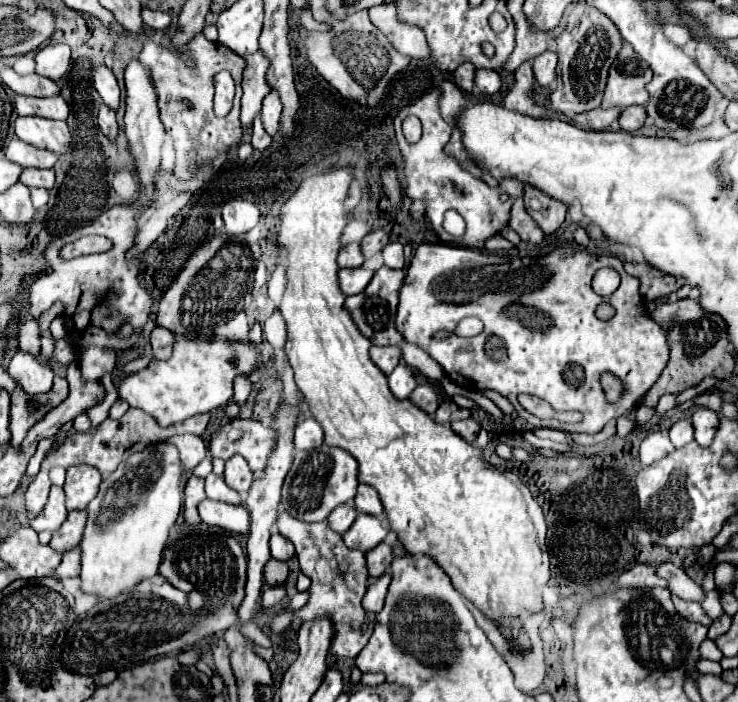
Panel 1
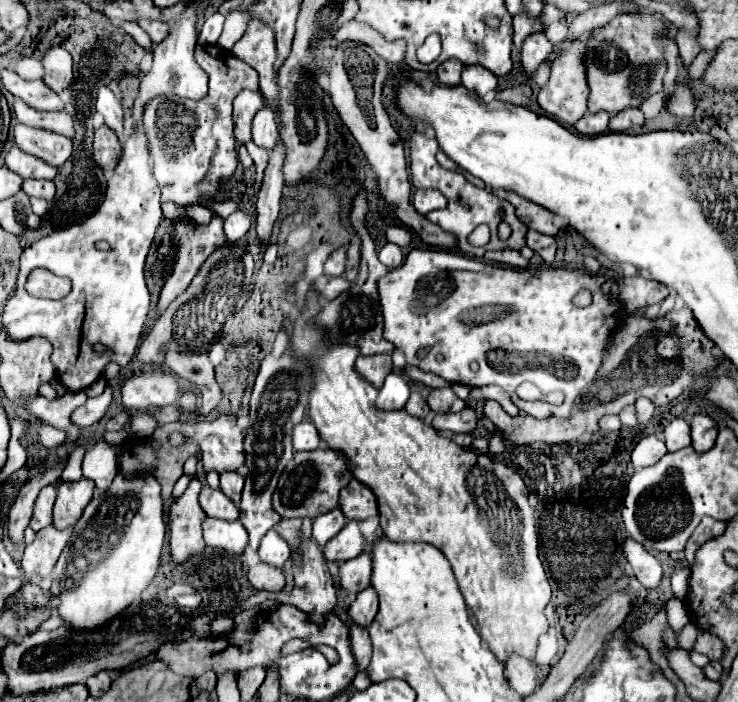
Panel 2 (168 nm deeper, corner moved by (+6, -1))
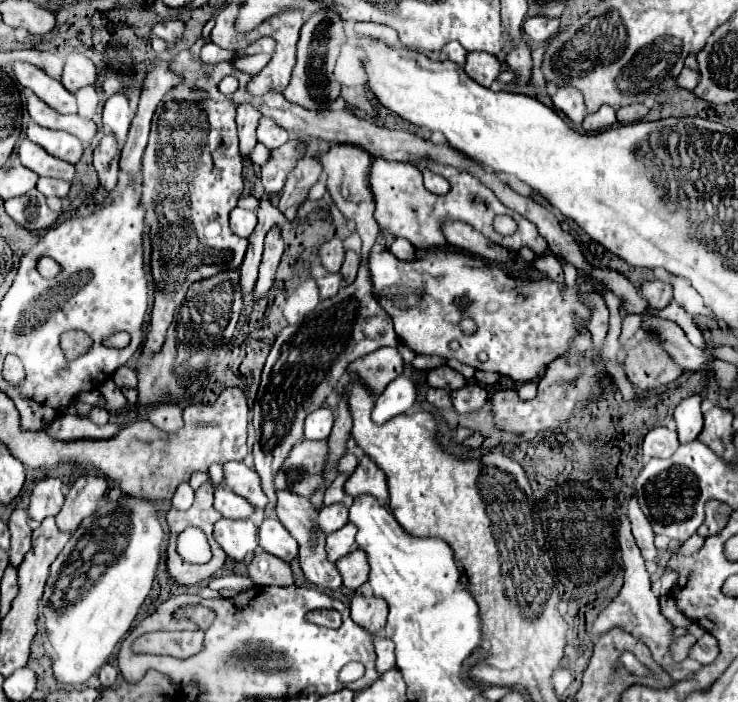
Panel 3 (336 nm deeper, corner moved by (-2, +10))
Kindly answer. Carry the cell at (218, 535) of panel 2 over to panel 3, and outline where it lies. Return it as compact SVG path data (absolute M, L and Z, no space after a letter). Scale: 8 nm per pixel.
M222 517L214 525L214 539L230 559L242 561L252 557L258 547L258 527L250 519L234 521Z

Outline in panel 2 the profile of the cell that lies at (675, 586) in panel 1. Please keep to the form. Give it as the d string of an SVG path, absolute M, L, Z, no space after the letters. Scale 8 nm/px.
M626 540L622 550L624 550L624 556L634 570L634 576L640 580L640 584L648 590L658 588L660 578L662 578L660 562L642 544L638 544L634 540Z

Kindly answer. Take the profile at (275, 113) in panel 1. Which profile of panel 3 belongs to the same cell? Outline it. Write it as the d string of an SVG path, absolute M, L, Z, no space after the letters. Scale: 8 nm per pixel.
M262 117L258 125L258 141L264 143L268 149L276 149L288 141L288 131L276 125L274 119Z

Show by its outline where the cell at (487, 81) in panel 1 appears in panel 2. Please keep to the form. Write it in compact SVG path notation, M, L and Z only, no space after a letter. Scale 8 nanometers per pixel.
M480 64L478 66L464 66L462 86L476 92L478 96L484 96L488 90L496 88L496 74L482 68Z

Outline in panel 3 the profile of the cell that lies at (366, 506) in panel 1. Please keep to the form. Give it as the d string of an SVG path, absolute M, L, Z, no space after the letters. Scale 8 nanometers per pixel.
M362 457L356 471L350 475L350 479L344 483L344 493L352 499L358 495L372 495L380 503L388 503L388 485L384 473L376 467L374 461L368 457Z

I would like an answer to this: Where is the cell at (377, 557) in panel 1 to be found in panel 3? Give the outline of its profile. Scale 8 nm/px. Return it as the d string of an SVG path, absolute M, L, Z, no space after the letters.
M354 549L346 557L342 557L336 563L336 567L338 567L340 575L342 575L344 587L348 587L348 589L358 589L360 585L364 585L368 581L370 565L368 565L366 553L362 553L362 549Z

